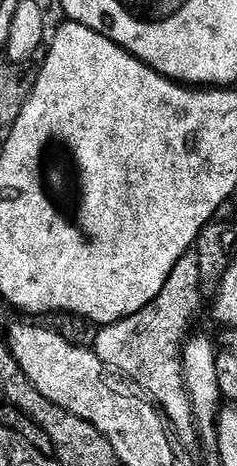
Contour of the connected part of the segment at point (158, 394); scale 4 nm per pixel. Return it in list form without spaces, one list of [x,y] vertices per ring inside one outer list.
[[[190,252],[181,257],[175,268],[171,268],[171,276],[167,276],[163,292],[159,292],[151,304],[123,320],[100,327],[96,331],[97,339],[91,343],[91,349],[99,356],[99,360],[103,360],[103,364],[122,379],[130,378],[134,382],[132,385],[142,395],[152,399],[158,411],[167,419],[172,433],[185,442],[192,438],[194,441],[199,434],[195,425],[193,401],[185,386],[183,347],[191,334],[189,325],[196,320],[201,310],[201,298],[203,291],[199,260],[196,253]]]

